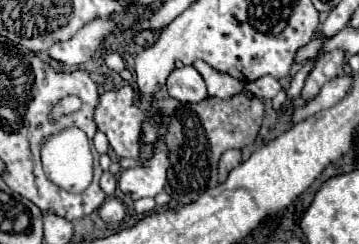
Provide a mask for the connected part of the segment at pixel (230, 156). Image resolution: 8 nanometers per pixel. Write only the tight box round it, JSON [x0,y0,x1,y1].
[219,149,241,183]

